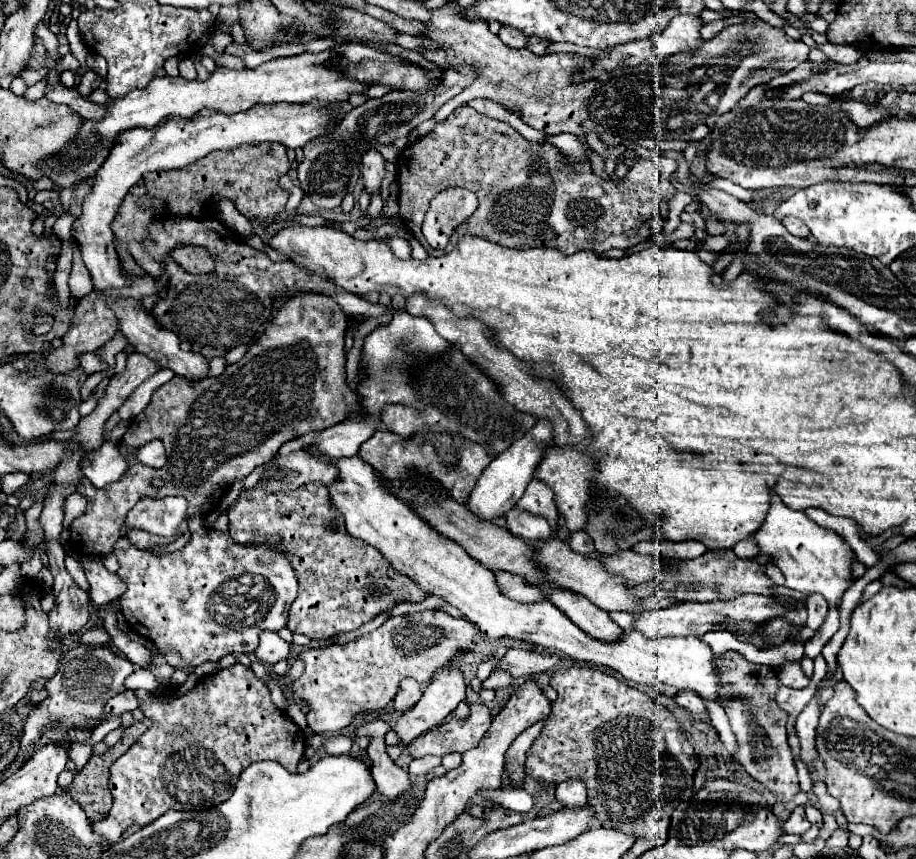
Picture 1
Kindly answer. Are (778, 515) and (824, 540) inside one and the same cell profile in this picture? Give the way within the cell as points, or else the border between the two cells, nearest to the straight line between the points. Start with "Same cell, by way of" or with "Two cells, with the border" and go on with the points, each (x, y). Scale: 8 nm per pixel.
Same cell, by way of (797, 537)

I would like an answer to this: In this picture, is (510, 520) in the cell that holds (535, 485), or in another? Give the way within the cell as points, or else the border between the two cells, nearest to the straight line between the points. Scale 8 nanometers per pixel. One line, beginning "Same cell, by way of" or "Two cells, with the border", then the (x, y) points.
Two cells, with the border (515, 507), (528, 511), (529, 513), (533, 513), (533, 515), (536, 516), (546, 517), (548, 524), (551, 524), (552, 532), (556, 533)

